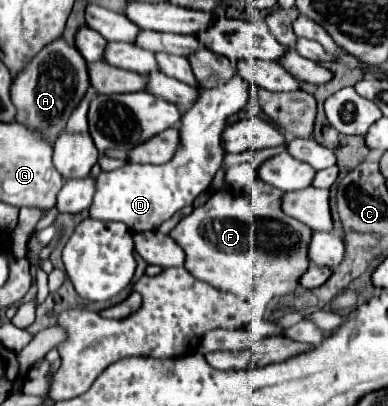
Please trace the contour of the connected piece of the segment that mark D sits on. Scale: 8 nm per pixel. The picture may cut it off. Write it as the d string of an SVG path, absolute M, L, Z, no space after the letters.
M234 76L228 84L202 90L198 102L182 116L180 122L180 150L174 158L162 166L146 166L126 162L122 168L112 172L100 172L96 178L98 190L90 206L90 218L96 220L118 220L124 222L132 232L156 230L162 222L172 218L180 208L194 202L194 198L204 192L214 174L220 170L224 160L222 130L226 118L240 112L252 94L252 84L244 78Z

